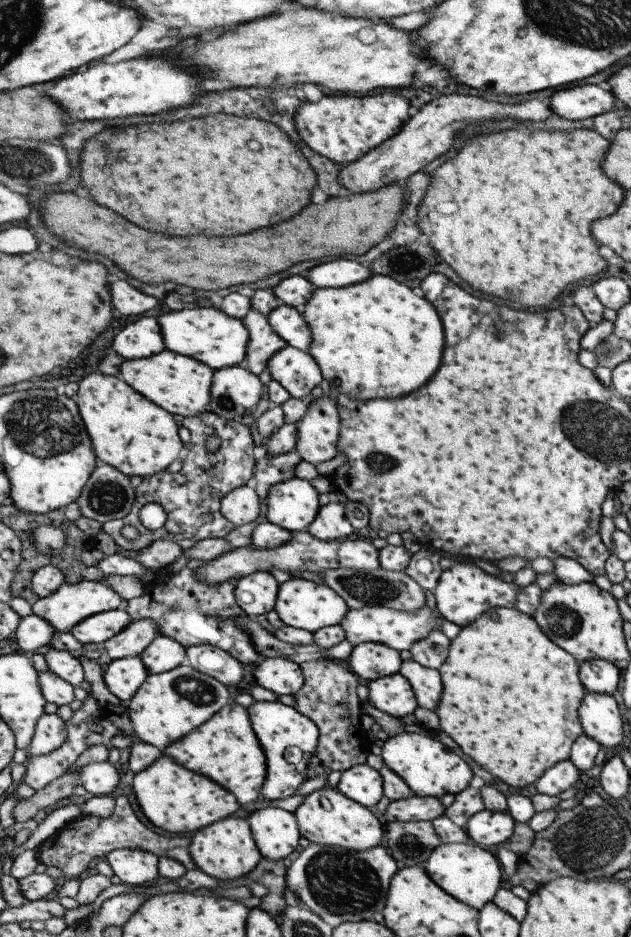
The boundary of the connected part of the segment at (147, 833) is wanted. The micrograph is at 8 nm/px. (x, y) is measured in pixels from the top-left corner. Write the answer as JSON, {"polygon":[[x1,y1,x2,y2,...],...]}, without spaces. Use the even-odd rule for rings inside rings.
{"polygon":[[125,796,116,798,114,813,109,818,97,818,91,815,83,815,61,829,57,836,53,836,43,842,40,847,39,860,45,866,59,867,65,876,77,879,83,874,95,858,101,858,105,852,111,854,119,849,141,849,155,853,158,857,169,857,183,864,187,870,197,868,194,863,190,846,191,838,187,836,163,836,153,832,149,826,145,826,137,814,133,812,129,800],[101,852,101,856,99,856]]}

